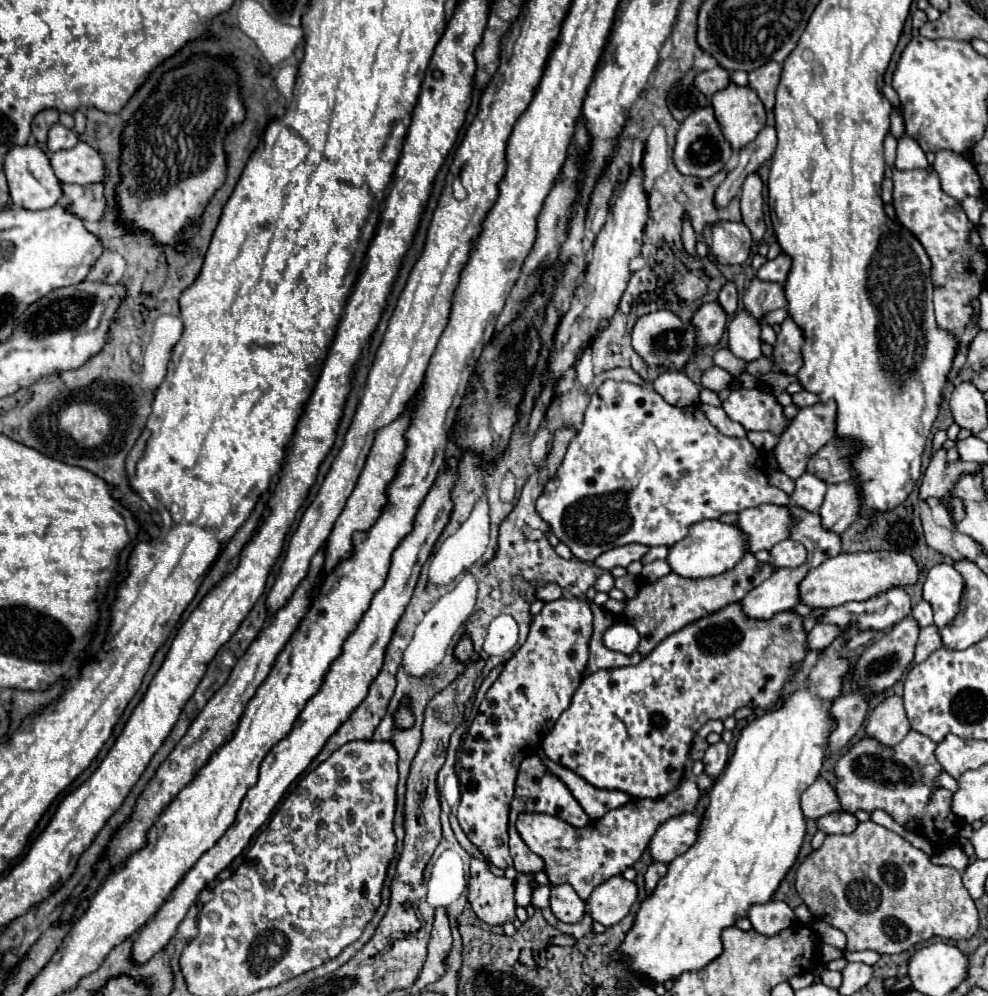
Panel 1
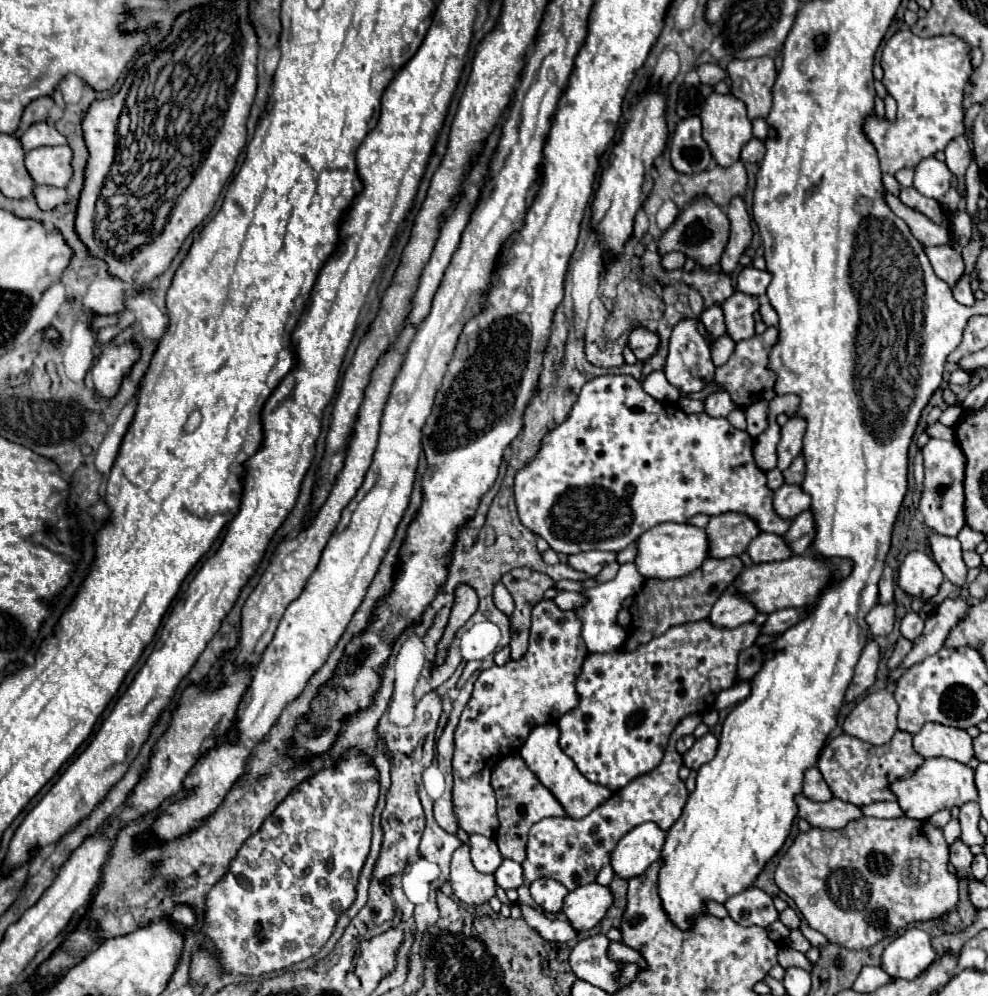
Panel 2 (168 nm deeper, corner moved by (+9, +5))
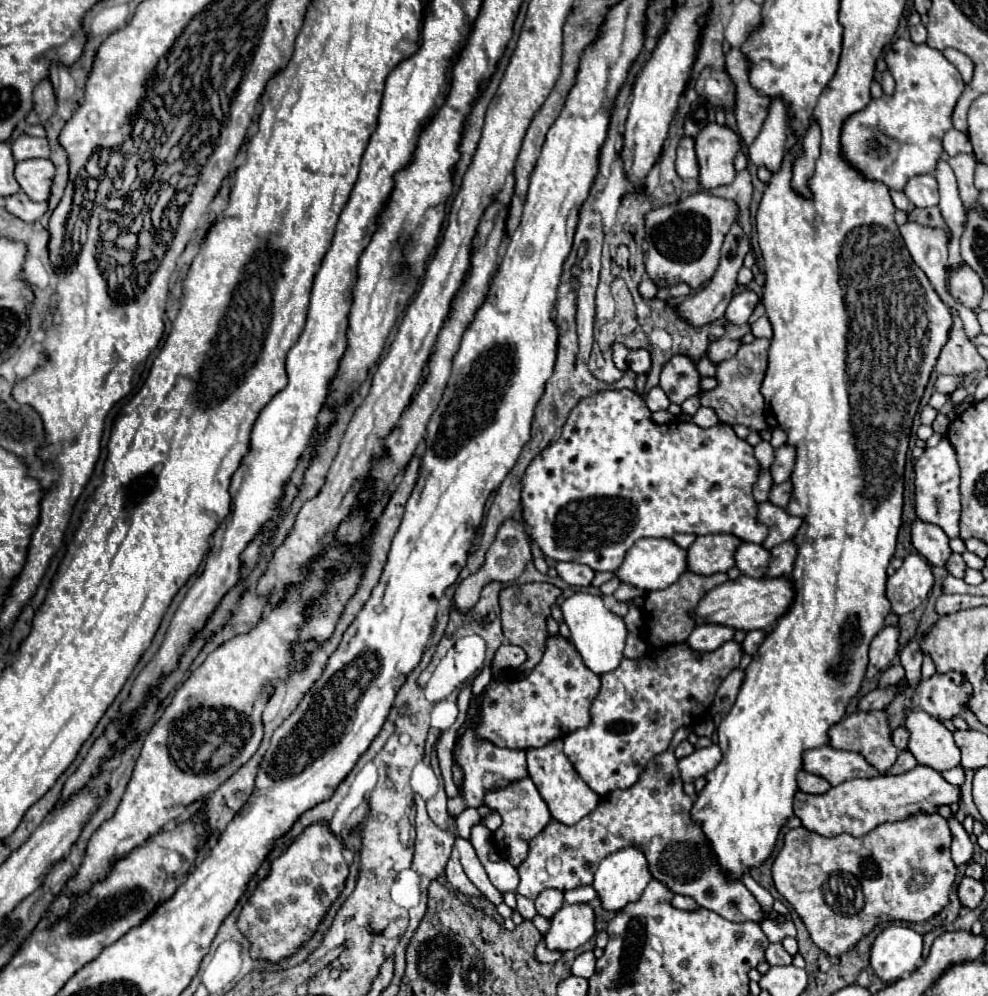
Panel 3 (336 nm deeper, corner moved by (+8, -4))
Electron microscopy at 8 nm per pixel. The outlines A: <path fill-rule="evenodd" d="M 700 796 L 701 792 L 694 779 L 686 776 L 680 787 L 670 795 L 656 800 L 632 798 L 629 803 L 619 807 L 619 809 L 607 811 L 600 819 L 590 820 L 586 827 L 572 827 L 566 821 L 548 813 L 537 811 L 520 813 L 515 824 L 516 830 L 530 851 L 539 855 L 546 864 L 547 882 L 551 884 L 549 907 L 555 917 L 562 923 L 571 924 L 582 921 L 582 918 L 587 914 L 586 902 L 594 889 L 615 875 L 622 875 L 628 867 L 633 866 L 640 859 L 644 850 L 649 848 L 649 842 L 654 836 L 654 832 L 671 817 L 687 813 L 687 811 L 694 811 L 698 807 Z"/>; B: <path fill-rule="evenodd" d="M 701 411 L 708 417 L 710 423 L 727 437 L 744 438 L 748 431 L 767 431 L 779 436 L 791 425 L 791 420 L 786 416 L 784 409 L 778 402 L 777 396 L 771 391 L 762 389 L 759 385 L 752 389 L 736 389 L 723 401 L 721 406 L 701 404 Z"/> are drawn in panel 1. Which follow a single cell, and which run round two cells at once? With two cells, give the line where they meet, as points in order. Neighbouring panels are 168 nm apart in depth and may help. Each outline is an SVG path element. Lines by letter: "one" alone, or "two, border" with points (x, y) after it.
A: two, border (551, 886), (567, 883), (585, 902)
B: two, border (721, 406), (733, 420), (746, 432)

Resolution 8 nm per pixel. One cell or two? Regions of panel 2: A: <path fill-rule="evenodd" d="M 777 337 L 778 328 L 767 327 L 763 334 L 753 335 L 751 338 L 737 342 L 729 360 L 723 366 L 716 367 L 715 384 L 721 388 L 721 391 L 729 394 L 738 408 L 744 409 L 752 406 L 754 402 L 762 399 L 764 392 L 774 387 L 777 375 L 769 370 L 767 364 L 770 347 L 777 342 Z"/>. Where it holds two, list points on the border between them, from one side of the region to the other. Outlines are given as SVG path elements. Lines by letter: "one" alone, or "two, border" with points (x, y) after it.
A: one

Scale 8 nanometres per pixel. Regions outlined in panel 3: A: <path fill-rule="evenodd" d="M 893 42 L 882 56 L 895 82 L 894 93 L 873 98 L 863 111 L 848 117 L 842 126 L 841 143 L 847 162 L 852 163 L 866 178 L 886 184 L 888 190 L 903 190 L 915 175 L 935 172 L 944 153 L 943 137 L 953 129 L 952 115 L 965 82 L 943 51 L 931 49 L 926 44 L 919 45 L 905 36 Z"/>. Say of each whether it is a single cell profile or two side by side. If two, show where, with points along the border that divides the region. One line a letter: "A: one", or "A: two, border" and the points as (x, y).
A: one

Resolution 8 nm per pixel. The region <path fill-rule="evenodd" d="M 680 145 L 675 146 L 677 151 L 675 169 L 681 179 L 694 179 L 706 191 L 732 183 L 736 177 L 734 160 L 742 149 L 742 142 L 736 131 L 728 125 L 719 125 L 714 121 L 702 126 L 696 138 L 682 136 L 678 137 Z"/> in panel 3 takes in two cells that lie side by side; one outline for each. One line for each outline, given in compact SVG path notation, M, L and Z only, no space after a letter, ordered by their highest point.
M714 121L702 126L695 138L699 179L706 191L732 183L736 177L734 160L742 149L736 131Z
M682 136L678 137L677 142L680 140L680 145L675 146L677 151L675 169L677 175L681 179L699 179L699 166L698 157L695 151L695 138Z

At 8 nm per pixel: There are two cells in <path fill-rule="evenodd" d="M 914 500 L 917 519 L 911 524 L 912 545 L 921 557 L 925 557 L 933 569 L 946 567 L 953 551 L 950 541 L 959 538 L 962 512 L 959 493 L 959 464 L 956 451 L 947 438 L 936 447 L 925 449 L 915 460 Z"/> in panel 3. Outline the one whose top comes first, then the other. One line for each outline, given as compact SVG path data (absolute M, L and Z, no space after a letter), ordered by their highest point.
M942 438L936 447L925 449L923 455L915 460L914 467L915 511L923 523L938 525L948 538L959 538L960 516L962 512L959 493L959 464L956 451L947 438Z
M915 519L911 524L911 539L918 554L925 557L933 569L946 567L953 553L950 548L951 539L938 525Z

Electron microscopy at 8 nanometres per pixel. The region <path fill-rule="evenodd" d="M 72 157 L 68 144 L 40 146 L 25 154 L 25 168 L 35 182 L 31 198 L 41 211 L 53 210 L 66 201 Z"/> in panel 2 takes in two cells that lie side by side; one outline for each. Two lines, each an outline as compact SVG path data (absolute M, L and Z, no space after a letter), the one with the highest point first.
M68 144L40 146L25 154L25 168L35 185L66 189L70 180L73 152Z
M33 185L31 198L41 211L53 210L66 201L66 189L55 186Z

